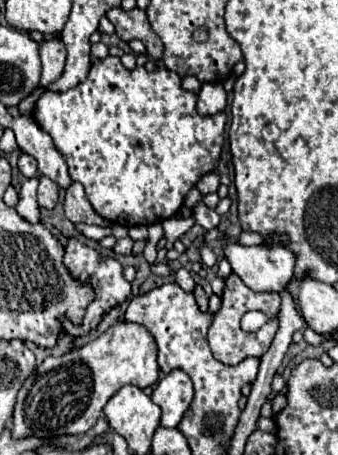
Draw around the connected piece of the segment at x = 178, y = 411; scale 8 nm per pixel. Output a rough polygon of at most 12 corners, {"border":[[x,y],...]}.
{"border":[[176,368],[162,376],[152,402],[160,424],[176,428],[190,408],[192,380]]}

